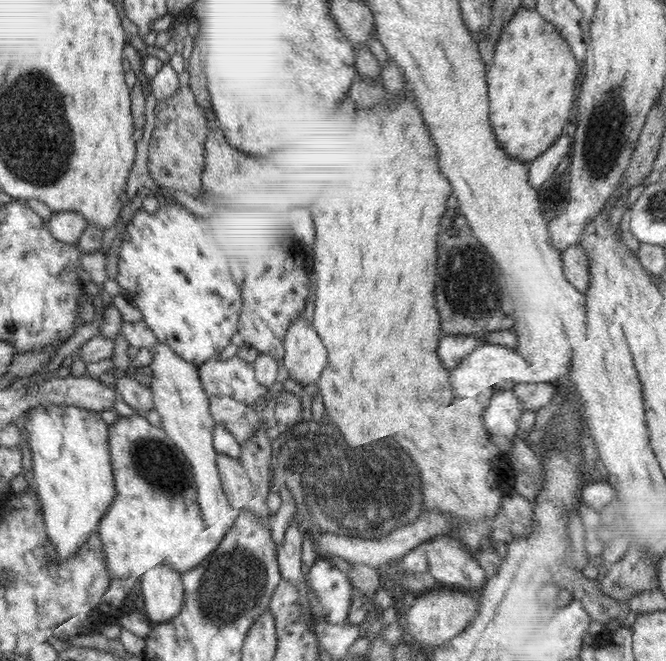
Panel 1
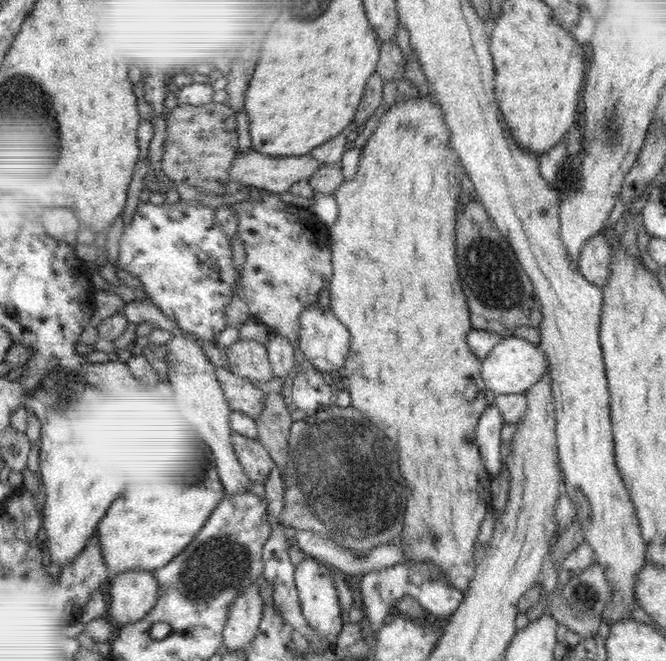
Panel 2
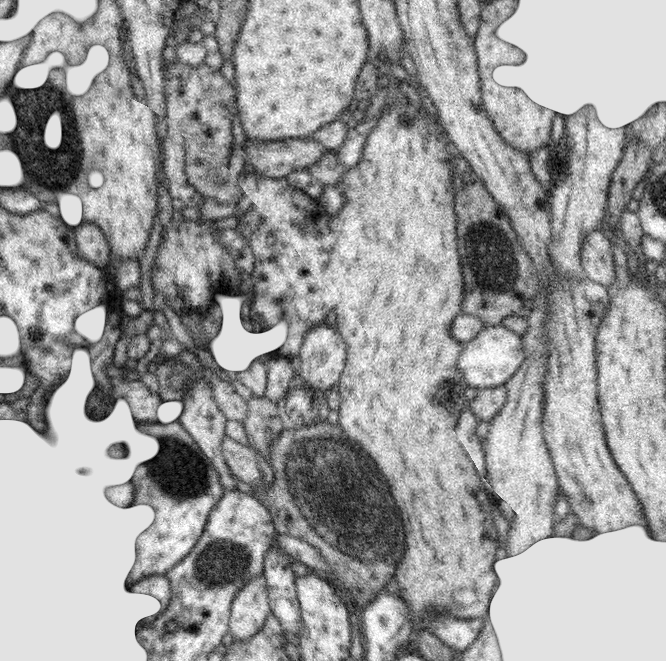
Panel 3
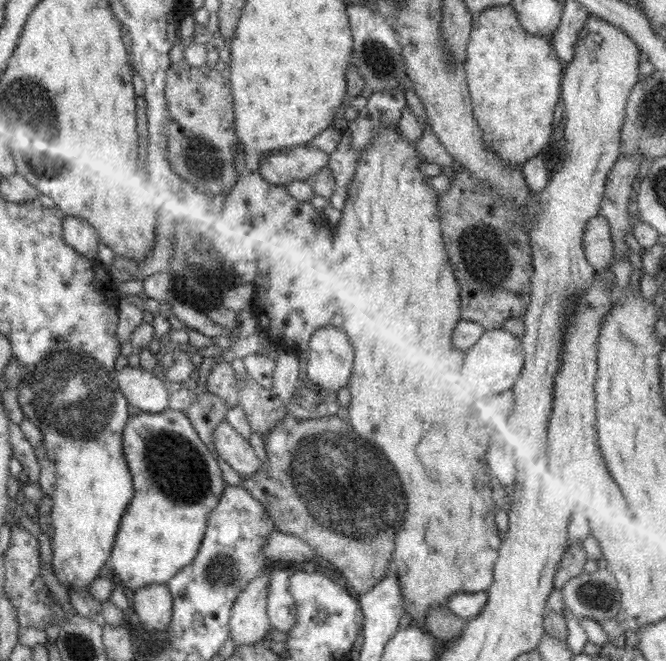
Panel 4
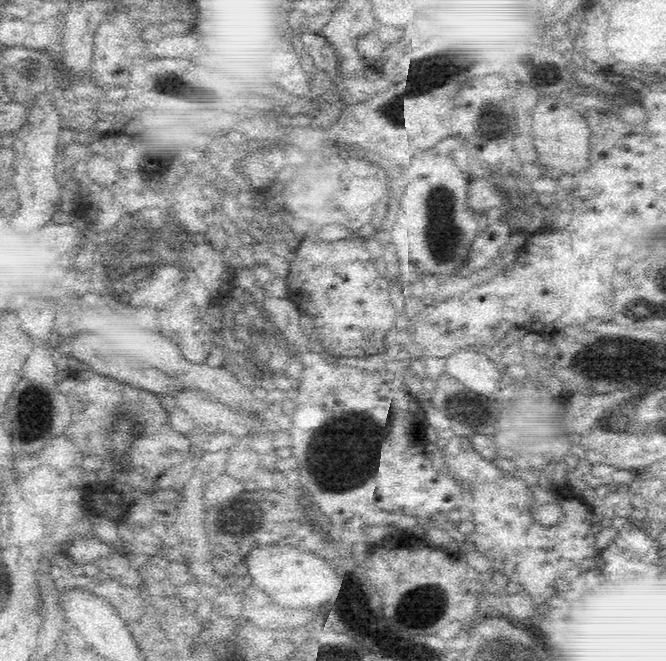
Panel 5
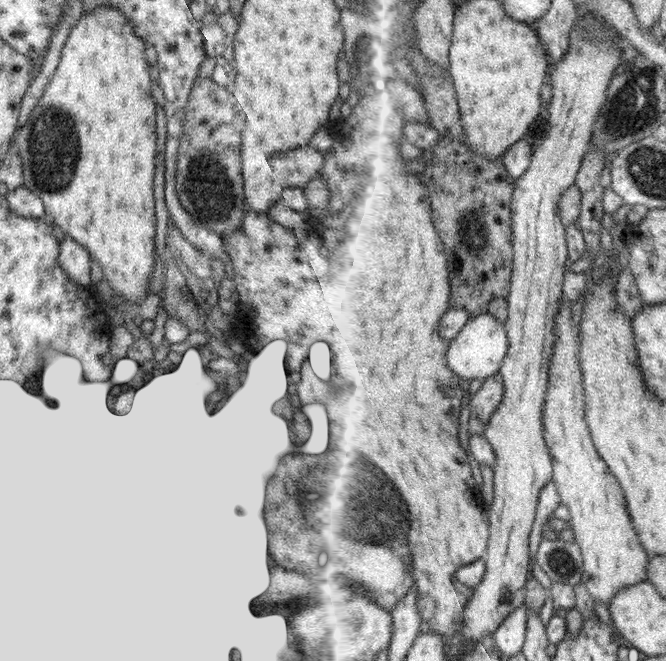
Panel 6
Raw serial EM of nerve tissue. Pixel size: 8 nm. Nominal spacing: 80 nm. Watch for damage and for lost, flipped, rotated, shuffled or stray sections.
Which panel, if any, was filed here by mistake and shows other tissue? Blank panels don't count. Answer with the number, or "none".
5

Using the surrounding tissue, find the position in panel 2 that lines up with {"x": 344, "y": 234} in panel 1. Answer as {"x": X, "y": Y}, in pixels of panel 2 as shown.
{"x": 363, "y": 218}

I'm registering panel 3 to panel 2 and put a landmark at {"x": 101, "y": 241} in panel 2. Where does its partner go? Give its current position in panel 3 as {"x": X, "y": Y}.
{"x": 129, "y": 257}

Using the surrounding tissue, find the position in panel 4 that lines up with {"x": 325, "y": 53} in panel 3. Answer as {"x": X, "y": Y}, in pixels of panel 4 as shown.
{"x": 315, "y": 56}

